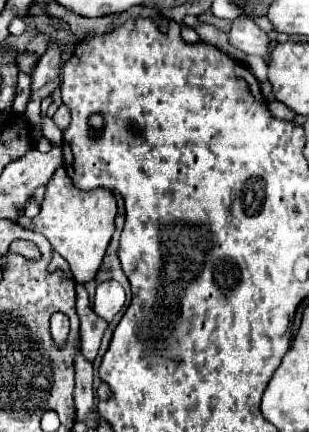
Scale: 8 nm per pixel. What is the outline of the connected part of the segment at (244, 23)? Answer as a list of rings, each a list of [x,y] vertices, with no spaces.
[[[238,17],[232,21],[232,29],[228,31],[228,41],[232,47],[236,47],[244,53],[262,55],[266,59],[270,55],[268,35],[248,17]]]

